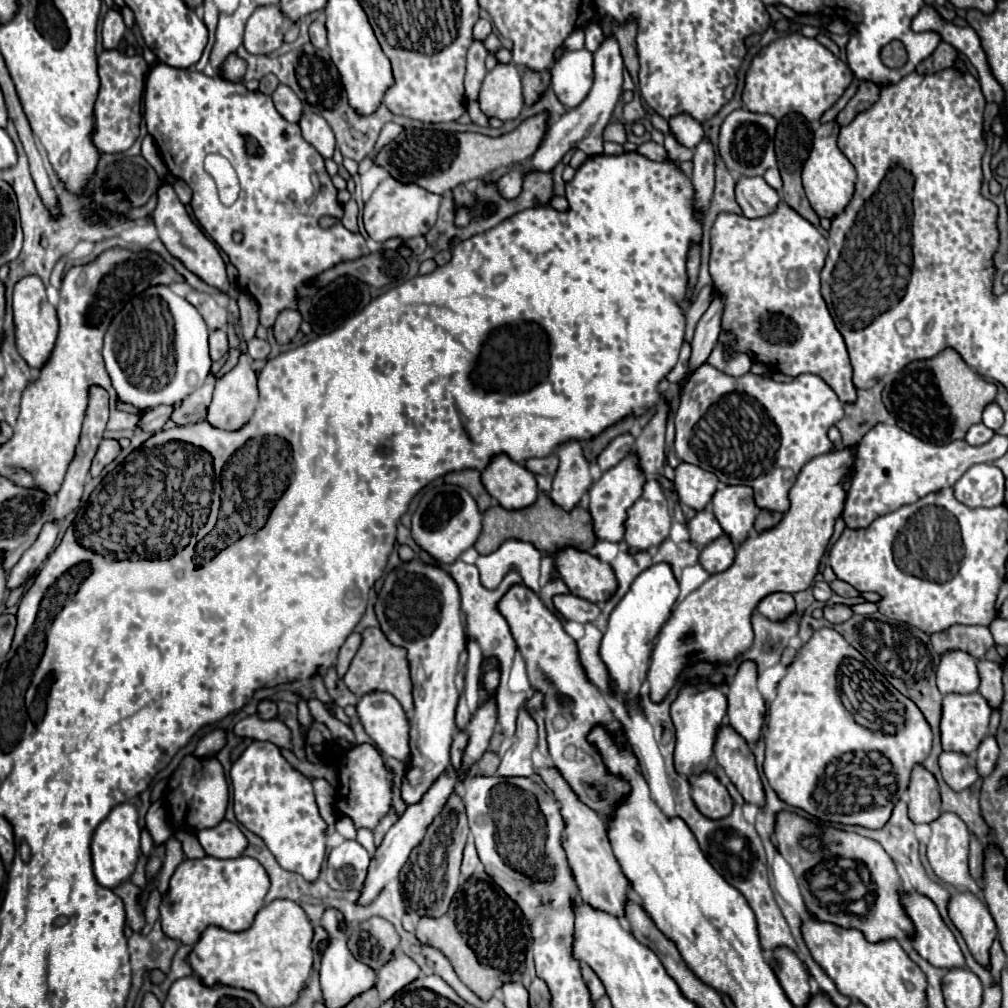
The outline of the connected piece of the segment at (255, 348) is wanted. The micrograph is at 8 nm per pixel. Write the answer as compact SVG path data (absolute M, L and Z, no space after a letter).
M252 338L252 340L248 342L248 354L250 354L250 358L254 358L254 360L266 360L268 354L270 354L270 346L268 346L266 340Z

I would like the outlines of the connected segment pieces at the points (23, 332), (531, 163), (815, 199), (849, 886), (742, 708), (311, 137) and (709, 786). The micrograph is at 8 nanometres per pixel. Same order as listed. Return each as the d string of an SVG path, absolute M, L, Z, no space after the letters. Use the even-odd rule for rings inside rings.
M36 274L24 276L14 284L12 310L14 310L16 348L28 366L40 370L42 362L50 358L50 350L54 348L54 338L58 336L58 318L56 318L56 308L46 298L44 284Z
M608 36L602 42L602 46L594 52L594 86L592 86L588 98L580 106L576 106L574 110L556 118L548 126L538 150L532 154L532 158L528 162L510 166L510 170L506 174L502 174L500 180L496 180L496 188L502 198L514 200L522 192L522 180L528 172L550 172L570 148L584 150L588 156L602 154L602 146L604 146L602 132L614 112L614 106L616 106L620 94L622 94L622 72L624 72L624 62L622 62L620 46L612 36Z
M836 120L820 124L820 128L814 134L814 144L812 144L810 156L802 168L802 182L804 182L806 196L808 196L814 212L828 220L838 216L848 206L848 202L852 200L852 194L854 194L854 184L856 184L854 166L850 164L850 160L844 154L838 152L836 138L838 138L838 122Z
M790 812L778 814L774 836L778 852L792 866L796 880L800 884L804 904L808 912L814 914L816 920L830 922L840 928L856 928L866 936L868 942L904 940L914 934L914 924L910 916L904 912L904 906L900 902L904 886L896 872L896 864L878 842L858 836L854 832L836 830L832 826L830 828L822 826L820 830L814 822ZM838 858L842 858L842 878L838 878L838 890L842 890L842 904L838 900L838 892L834 890L834 880L832 880L832 870L836 870ZM856 914L866 914L866 916L856 916Z
M742 662L736 676L728 682L726 692L728 692L728 724L748 742L748 746L756 744L760 738L764 716L766 716L766 704L756 686L756 664Z
M302 114L298 124L300 124L304 140L312 144L324 158L332 158L336 140L328 122L318 114Z
M700 774L692 780L692 800L710 820L726 818L732 812L732 798L714 774Z

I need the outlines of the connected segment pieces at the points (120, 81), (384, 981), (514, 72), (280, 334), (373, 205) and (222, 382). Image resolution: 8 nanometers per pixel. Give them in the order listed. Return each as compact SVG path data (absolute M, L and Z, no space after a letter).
M106 50L98 56L98 76L100 76L100 90L94 102L94 130L92 130L92 144L98 152L104 154L118 154L128 150L134 140L138 138L140 128L140 100L144 94L144 72L148 74L150 66L144 62L142 56L124 56L118 50Z
M398 950L398 954L394 954L394 958L378 974L376 988L380 992L380 1000L382 1002L390 1000L396 992L414 982L418 976L420 976L420 966Z
M498 64L490 70L482 82L478 104L488 118L514 120L524 106L518 68L514 64Z
M282 310L276 318L276 324L272 326L276 340L280 344L288 344L300 330L300 322L302 322L302 316L298 310Z
M388 176L386 180L380 182L380 186L374 190L372 198L364 206L364 228L368 236L380 244L390 238L424 236L436 224L438 208L440 208L438 194L422 190L420 186L402 186L400 182L394 182L394 178Z
M240 356L240 362L216 382L214 398L208 406L208 422L224 430L238 430L254 414L256 402L256 372L250 366L250 358Z

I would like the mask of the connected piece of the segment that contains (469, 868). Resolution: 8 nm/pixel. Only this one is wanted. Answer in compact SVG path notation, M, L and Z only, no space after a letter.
M470 840L464 848L464 858L462 858L462 874L466 878L470 878L470 874L474 874L476 866L478 866L478 854L476 854L476 848L474 848L474 842Z

